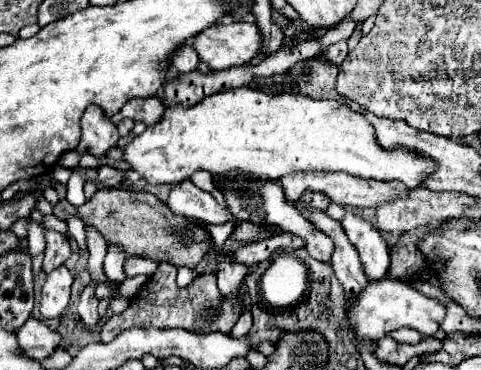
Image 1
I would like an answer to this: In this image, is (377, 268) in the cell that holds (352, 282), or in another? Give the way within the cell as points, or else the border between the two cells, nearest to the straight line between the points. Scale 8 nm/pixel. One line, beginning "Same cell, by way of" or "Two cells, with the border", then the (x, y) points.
Two cells, with the border (340, 222), (345, 229), (349, 242), (359, 253), (361, 266), (368, 281)

